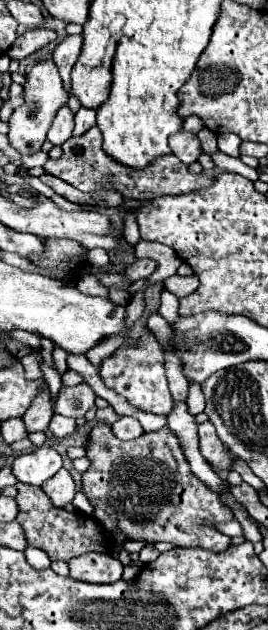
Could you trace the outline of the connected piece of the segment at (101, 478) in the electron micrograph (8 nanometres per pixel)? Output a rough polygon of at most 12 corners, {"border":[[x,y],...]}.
{"border":[[168,427],[90,431],[82,493],[130,541],[222,553],[234,513]]}

